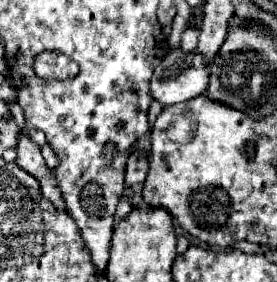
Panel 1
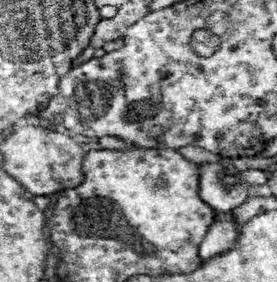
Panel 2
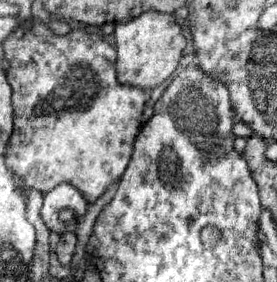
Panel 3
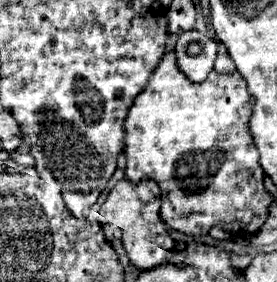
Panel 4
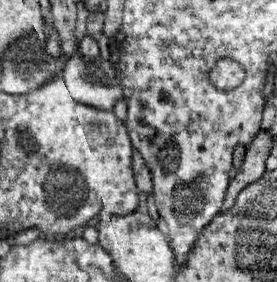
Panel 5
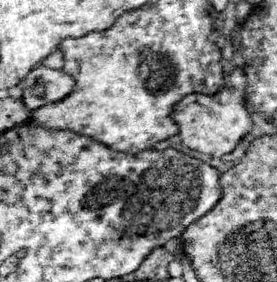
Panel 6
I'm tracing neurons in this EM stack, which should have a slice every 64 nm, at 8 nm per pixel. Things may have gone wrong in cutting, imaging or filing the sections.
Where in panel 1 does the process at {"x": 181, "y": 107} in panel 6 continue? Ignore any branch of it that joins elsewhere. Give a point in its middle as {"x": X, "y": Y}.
{"x": 141, "y": 252}

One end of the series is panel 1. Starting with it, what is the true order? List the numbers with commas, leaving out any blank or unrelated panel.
1, 5, 2, 3, 4, 6

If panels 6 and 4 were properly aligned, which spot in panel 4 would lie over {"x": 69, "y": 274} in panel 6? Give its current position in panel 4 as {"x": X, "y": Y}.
{"x": 11, "y": 40}

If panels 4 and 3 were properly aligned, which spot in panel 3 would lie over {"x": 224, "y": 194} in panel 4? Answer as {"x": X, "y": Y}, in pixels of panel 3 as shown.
{"x": 52, "y": 68}

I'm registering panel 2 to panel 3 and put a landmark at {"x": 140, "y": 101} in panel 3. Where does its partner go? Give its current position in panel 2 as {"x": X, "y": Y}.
{"x": 100, "y": 152}

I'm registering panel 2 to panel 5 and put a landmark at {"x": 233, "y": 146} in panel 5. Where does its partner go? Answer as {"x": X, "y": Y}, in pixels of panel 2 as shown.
{"x": 130, "y": 49}

